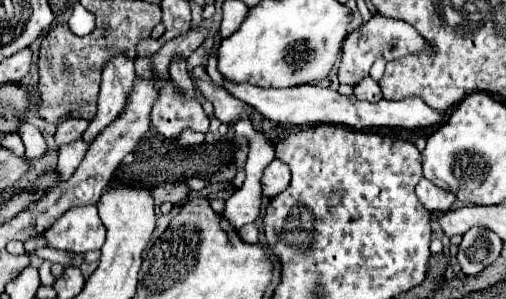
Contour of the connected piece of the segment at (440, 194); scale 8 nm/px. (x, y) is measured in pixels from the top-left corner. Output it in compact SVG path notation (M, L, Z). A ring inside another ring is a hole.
M422 178L416 186L416 194L420 198L420 202L430 210L430 212L448 212L454 204L454 194L434 186L430 180Z

